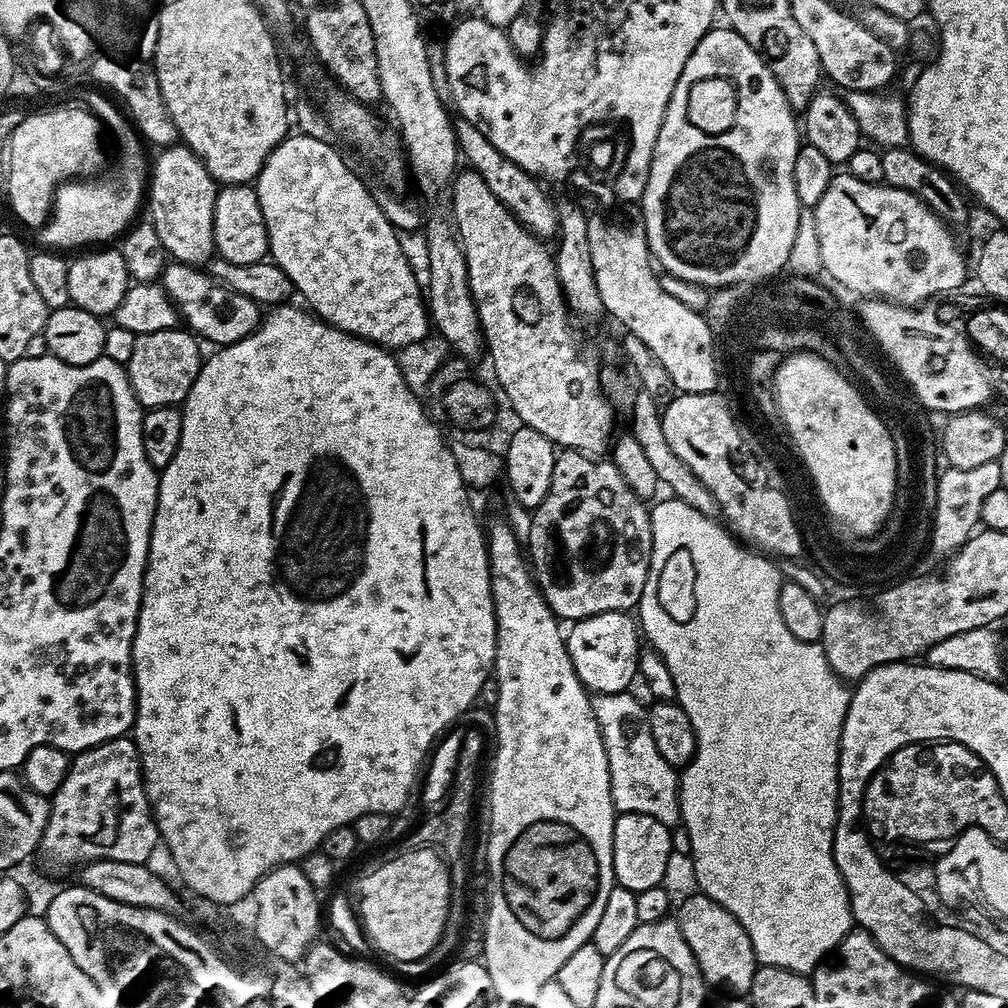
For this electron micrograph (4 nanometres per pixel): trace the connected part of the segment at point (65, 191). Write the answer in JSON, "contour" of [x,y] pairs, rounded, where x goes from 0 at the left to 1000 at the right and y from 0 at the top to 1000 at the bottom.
{"contour":[[[127,125],[123,131],[123,144],[119,147],[119,171],[104,170],[94,177],[75,177],[62,183],[52,199],[48,219],[38,228],[38,234],[44,241],[41,243],[48,248],[64,248],[79,246],[82,242],[99,244],[122,235],[136,217],[135,209],[138,206],[140,209],[145,198],[149,159],[143,156],[142,147],[145,143],[139,132],[134,126]]]}

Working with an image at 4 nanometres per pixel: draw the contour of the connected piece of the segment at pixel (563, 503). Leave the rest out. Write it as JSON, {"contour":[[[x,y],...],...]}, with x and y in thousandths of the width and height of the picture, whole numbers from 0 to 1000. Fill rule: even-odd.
{"contour":[[[570,446],[557,447],[550,458],[546,486],[542,490],[542,494],[538,494],[536,501],[527,509],[527,512],[528,517],[524,520],[524,536],[522,532],[522,548],[526,553],[526,563],[532,572],[532,578],[536,581],[536,588],[539,589],[542,597],[557,616],[570,617],[598,607],[623,607],[634,600],[637,585],[641,581],[643,563],[647,553],[647,513],[644,501],[636,496],[633,490],[629,490],[629,486],[625,486],[625,482],[621,482],[621,474],[617,474],[617,470],[611,465],[611,461],[607,459],[606,455],[592,454],[581,448]]]}

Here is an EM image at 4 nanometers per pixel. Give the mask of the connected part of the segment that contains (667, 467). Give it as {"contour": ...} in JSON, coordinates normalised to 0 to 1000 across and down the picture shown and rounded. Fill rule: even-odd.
{"contour":[[[607,369],[603,373],[602,370],[598,374],[597,385],[608,402],[623,412],[623,417],[627,420],[625,431],[631,436],[633,442],[637,442],[649,470],[653,470],[654,475],[666,480],[672,496],[681,498],[681,502],[688,502],[688,506],[692,506],[696,510],[709,513],[712,508],[712,497],[706,487],[690,473],[688,466],[685,466],[685,462],[681,462],[681,458],[677,458],[677,454],[673,454],[673,450],[669,450],[669,446],[665,446],[665,438],[661,438],[661,431],[657,431],[655,422],[657,409],[652,398],[647,397],[645,391],[641,391],[622,372],[620,373],[614,373],[611,369]]]}

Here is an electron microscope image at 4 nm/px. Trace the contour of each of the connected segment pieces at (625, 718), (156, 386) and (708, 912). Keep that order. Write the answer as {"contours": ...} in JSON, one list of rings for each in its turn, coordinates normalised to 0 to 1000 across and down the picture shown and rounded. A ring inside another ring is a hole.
{"contours":[[[[622,686],[587,690],[587,703],[598,729],[602,759],[605,760],[606,794],[612,807],[645,808],[668,821],[676,814],[674,767],[653,747],[642,701],[627,689]]],[[[179,323],[135,334],[133,352],[125,362],[125,368],[131,389],[140,406],[174,405],[182,402],[188,391],[188,383],[192,383],[198,370],[198,344],[199,338],[189,328]]],[[[689,888],[681,890],[676,897],[674,894],[673,916],[681,931],[681,938],[685,938],[692,954],[699,977],[706,979],[707,976],[708,979],[715,980],[715,985],[718,986],[745,985],[752,953],[736,915],[732,915],[732,911],[724,907],[724,903],[720,903],[703,889]]]]}

